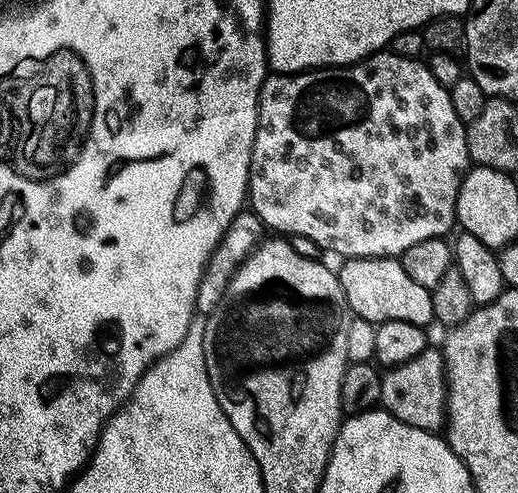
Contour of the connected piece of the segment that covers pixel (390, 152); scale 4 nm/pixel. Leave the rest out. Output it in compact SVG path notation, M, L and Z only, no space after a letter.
M378 51L363 61L355 61L352 65L343 65L340 67L326 67L323 69L310 69L304 73L273 73L266 76L265 82L261 84L261 94L257 100L257 130L255 131L255 143L251 151L251 163L249 164L249 192L247 194L248 204L253 204L256 220L260 221L266 230L278 229L281 235L307 235L307 239L314 241L318 247L326 254L338 253L338 258L348 259L350 257L391 257L400 258L402 253L415 247L415 243L423 243L423 239L435 239L436 237L445 237L449 228L454 228L457 219L457 196L461 179L470 168L469 152L467 151L467 135L465 130L466 122L455 115L455 107L451 107L451 95L448 89L444 89L431 75L428 64L424 60L415 57L404 57L395 55L391 51Z

